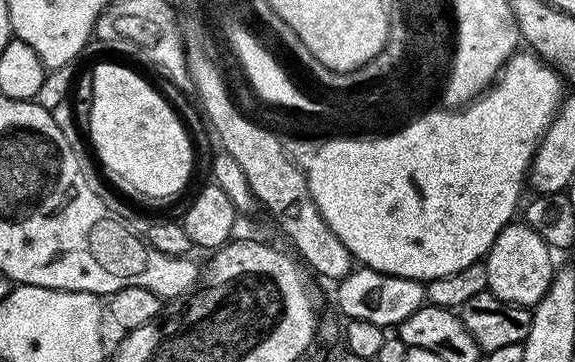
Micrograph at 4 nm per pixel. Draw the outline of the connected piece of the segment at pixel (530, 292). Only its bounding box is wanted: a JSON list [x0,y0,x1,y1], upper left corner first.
[483,222,554,306]

